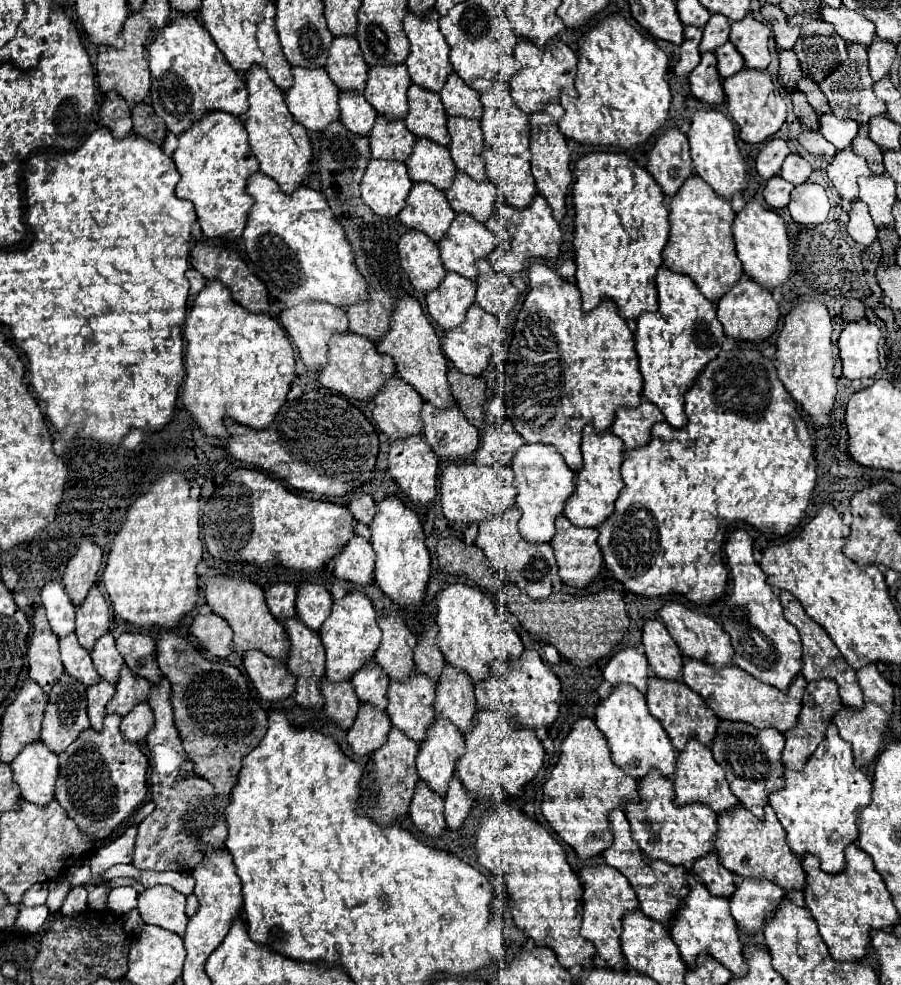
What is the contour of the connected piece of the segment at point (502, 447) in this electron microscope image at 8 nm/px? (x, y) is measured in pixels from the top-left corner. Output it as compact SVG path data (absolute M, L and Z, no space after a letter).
M501 421L497 427L483 431L481 445L475 451L475 461L489 467L511 465L513 455L523 443L523 437L515 429L511 429L509 421Z

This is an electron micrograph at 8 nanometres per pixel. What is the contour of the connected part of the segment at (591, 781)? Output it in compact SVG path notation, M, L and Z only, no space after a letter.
M579 719L573 725L573 731L567 735L567 739L561 745L561 757L559 763L555 765L551 779L543 787L543 815L551 829L575 849L579 859L591 859L601 855L609 843L611 843L611 829L609 829L609 813L615 809L623 809L627 803L639 803L639 793L637 793L637 783L635 779L625 777L625 773L611 761L611 753L607 747L605 737L597 729L593 719Z

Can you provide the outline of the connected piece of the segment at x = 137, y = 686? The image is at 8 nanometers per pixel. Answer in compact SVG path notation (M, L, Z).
M123 667L119 683L117 683L117 693L109 701L107 713L117 713L117 715L125 717L137 703L147 701L149 689L151 689L151 685L147 679L137 677L133 671Z

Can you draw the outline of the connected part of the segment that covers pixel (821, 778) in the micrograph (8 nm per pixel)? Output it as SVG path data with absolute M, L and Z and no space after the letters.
M829 723L825 741L815 749L803 771L785 769L785 789L769 795L777 819L781 821L791 851L803 859L807 853L821 859L825 873L845 869L845 847L857 843L859 811L871 803L871 781L853 765L849 743L841 739L835 723Z

